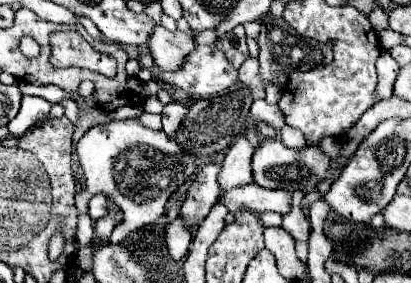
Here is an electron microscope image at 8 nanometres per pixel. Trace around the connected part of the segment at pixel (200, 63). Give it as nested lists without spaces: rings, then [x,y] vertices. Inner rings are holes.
[[[196,46],[186,60],[182,62],[182,66],[174,72],[168,70],[156,70],[158,74],[154,76],[158,82],[162,82],[166,88],[170,90],[182,90],[192,98],[210,98],[220,94],[222,90],[230,88],[236,80],[238,80],[238,72],[232,68],[232,64],[226,60],[226,56],[222,56],[222,52],[218,52],[216,46]]]

